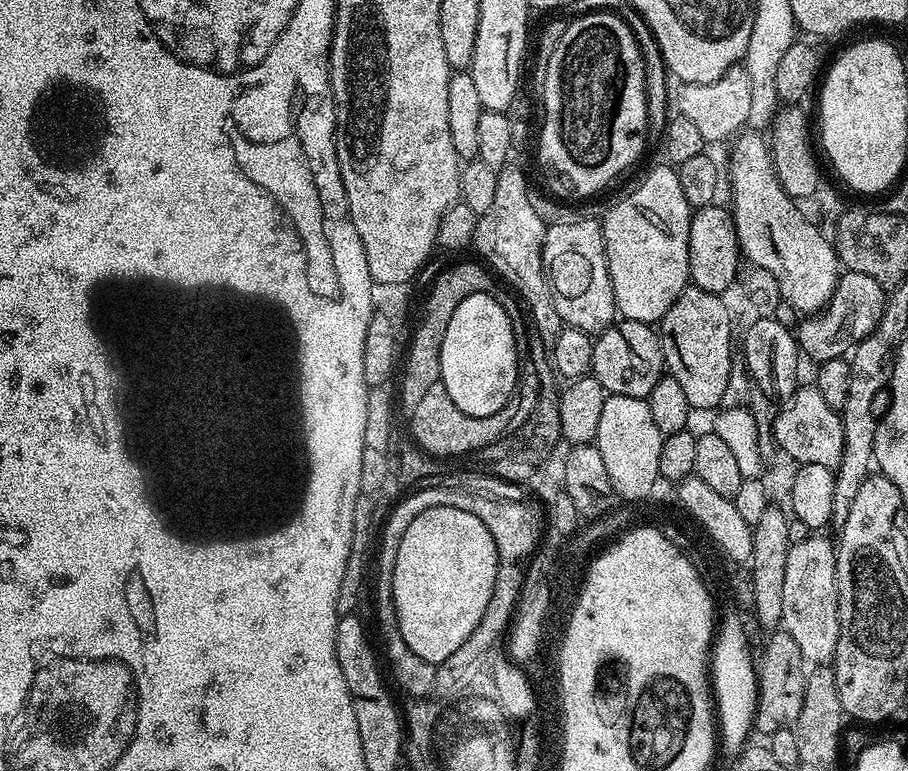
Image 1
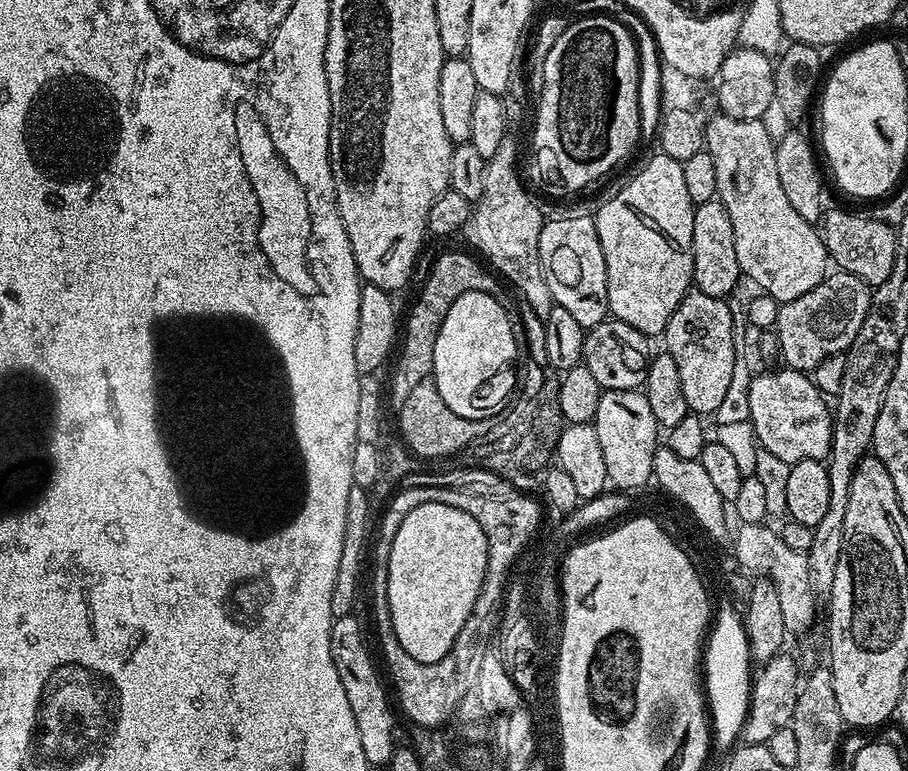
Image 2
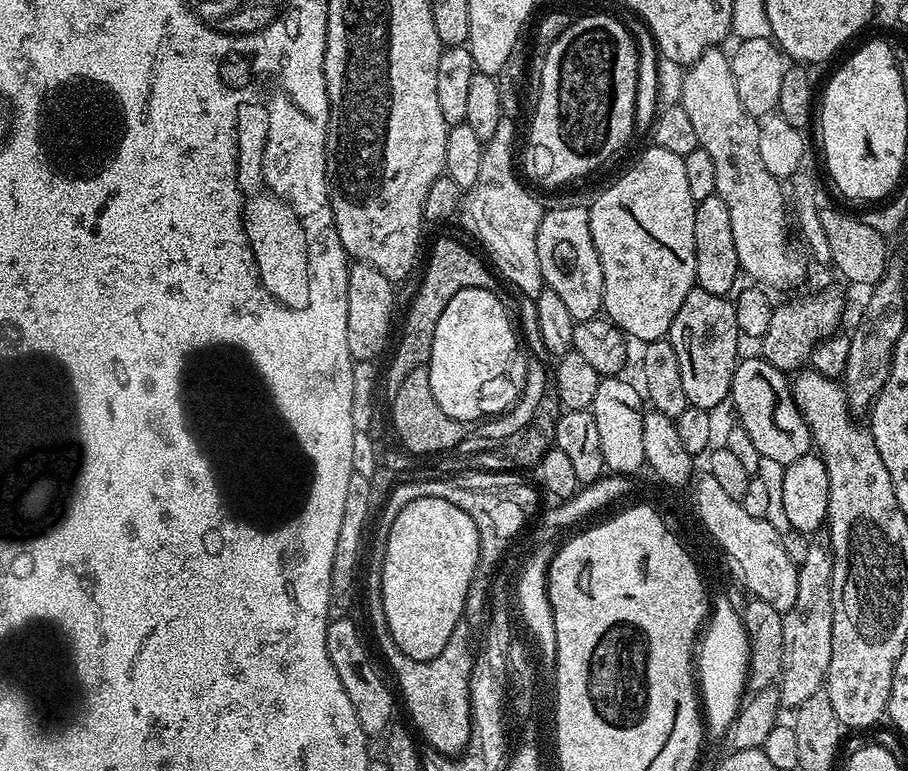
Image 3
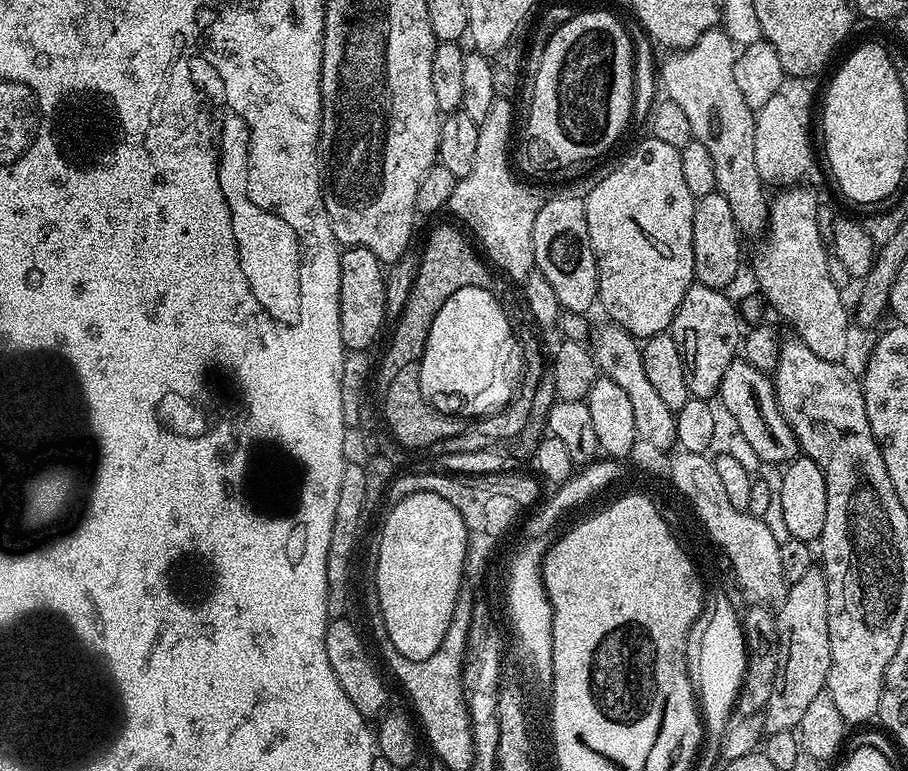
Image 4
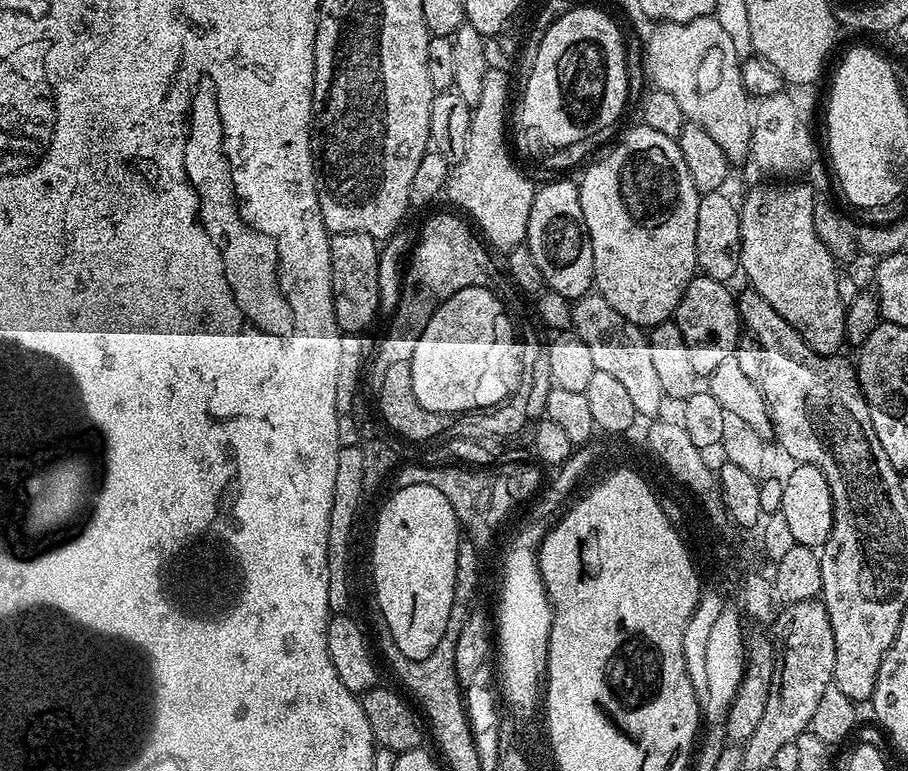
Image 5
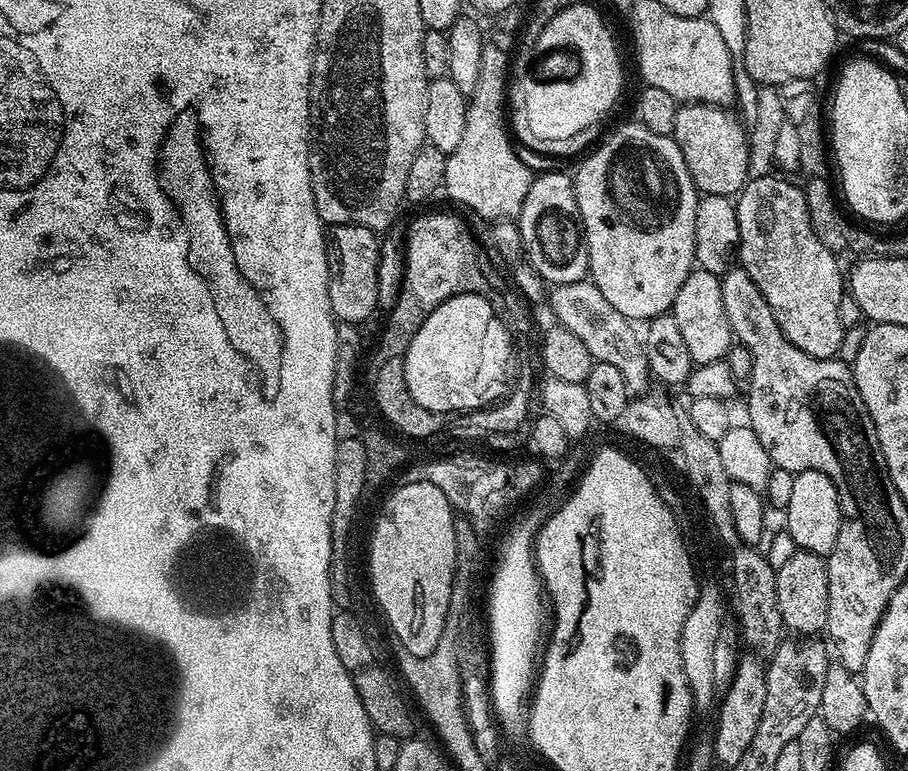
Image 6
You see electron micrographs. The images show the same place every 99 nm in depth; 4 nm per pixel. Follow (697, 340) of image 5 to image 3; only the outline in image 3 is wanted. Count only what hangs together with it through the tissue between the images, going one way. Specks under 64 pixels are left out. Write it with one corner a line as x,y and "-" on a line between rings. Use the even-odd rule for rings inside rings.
693,288
690,294
686,294
686,302
682,302
682,307
679,308
678,314
674,314
674,322
670,326
667,334
667,340
674,346
674,354
678,354
678,362
682,370
682,390
686,390
686,398
689,405
693,408
707,408
709,410
716,410
720,403
727,401
732,395
732,379
734,378
734,370
738,363
738,357
741,355
740,342
742,342
742,335
738,326
738,319
735,318
735,303
728,296
719,296
718,294
706,294
706,290
701,288

